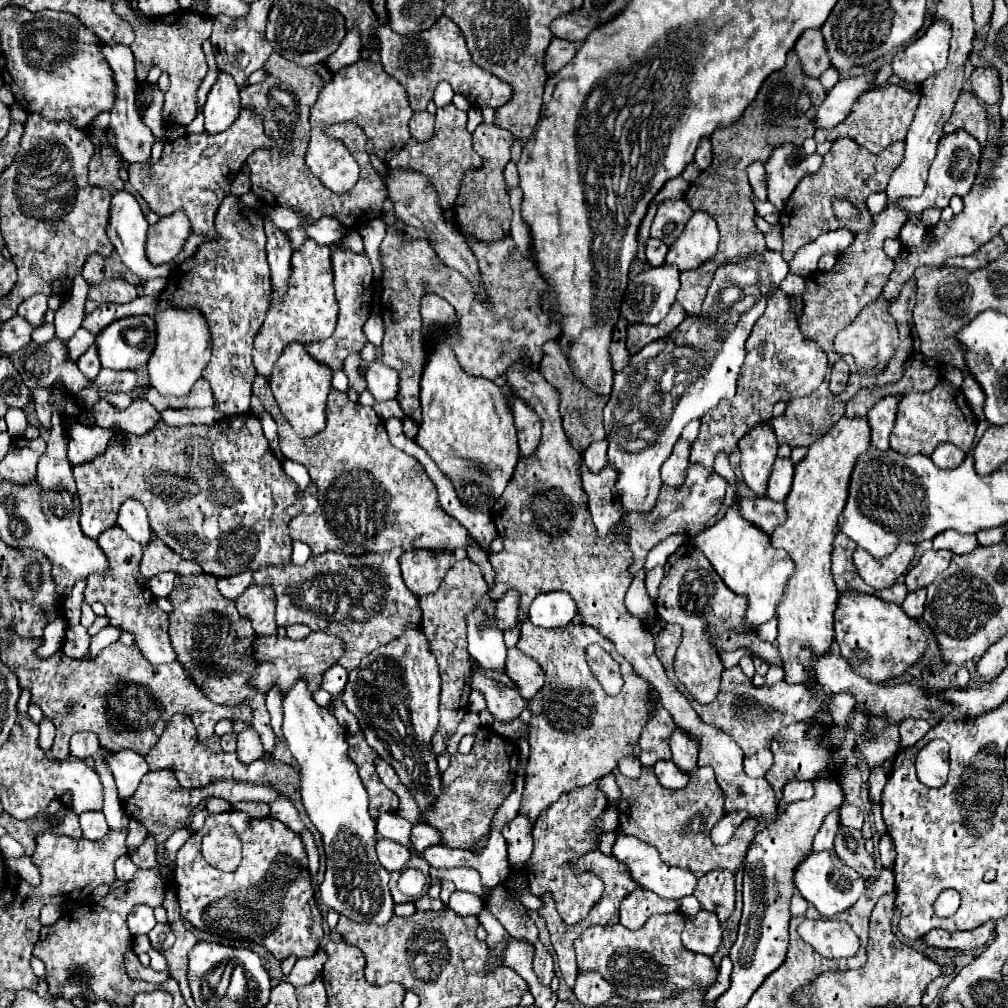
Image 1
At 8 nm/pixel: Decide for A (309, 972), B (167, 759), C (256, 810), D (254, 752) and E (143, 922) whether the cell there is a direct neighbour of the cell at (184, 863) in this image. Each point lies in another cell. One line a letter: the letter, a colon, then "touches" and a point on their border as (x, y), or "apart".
A: touches (308, 956)
B: apart
C: touches (251, 815)
D: apart
E: apart

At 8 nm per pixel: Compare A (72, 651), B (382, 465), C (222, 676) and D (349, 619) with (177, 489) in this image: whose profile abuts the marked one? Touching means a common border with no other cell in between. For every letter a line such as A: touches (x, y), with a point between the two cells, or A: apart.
A: apart
B: touches (304, 513)
C: touches (210, 575)
D: touches (271, 566)

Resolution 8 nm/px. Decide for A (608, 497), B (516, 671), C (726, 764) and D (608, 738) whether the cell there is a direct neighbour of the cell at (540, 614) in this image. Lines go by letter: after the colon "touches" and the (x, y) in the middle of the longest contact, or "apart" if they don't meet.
A: apart
B: apart
C: touches (554, 591)
D: touches (546, 627)

